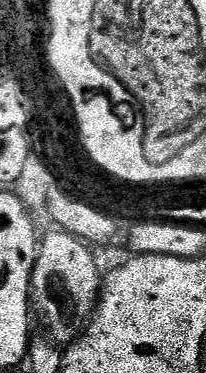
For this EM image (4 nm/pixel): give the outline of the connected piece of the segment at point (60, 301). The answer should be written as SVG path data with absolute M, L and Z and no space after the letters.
M51 229L47 236L42 236L39 243L39 254L35 256L35 268L31 274L31 298L34 310L43 318L46 334L56 344L70 345L83 334L90 318L95 314L95 308L99 306L99 297L103 285L104 276L99 275L99 263L90 246L84 243L76 235L70 235L67 231Z

